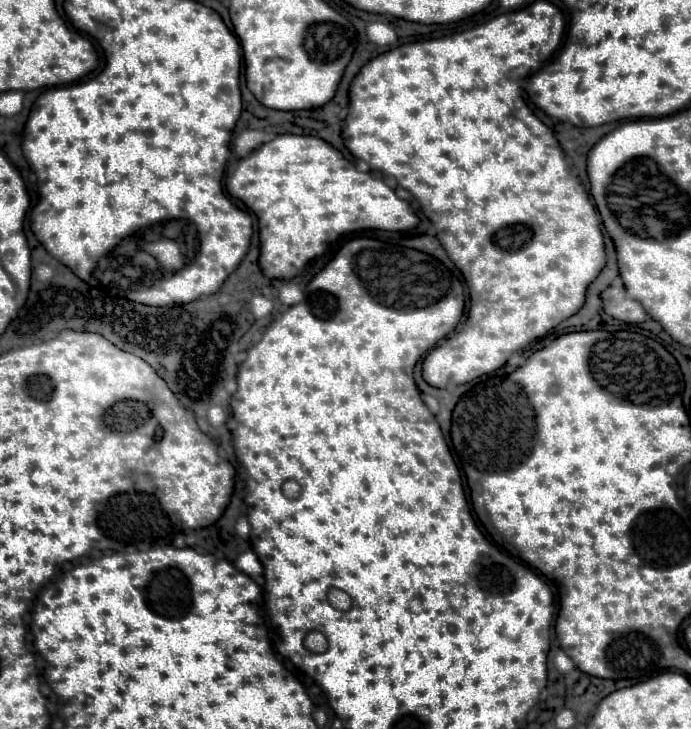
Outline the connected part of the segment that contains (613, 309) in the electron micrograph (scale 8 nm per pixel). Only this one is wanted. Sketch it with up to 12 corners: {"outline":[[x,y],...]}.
{"outline":[[622,287],[600,293],[604,313],[624,321],[648,319],[642,305]]}

